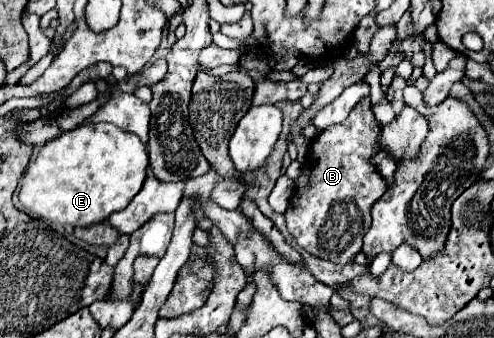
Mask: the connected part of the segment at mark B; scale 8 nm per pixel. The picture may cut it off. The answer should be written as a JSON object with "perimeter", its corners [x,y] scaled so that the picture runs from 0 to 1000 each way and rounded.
{"perimeter":[[[743,281],[690,370],[666,376],[634,411],[613,512],[597,536],[601,571],[577,624],[585,689],[601,707],[601,725],[630,754],[698,784],[731,743],[735,695],[743,672],[751,672],[751,601],[783,565],[783,536],[747,482],[747,464],[767,447],[763,405],[767,364],[747,322]]]}

